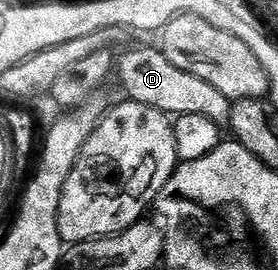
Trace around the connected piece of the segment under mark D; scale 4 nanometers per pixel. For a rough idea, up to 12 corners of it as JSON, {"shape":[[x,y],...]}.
{"shape":[[160,49],[121,58],[130,99],[170,116],[229,121],[231,99]]}

